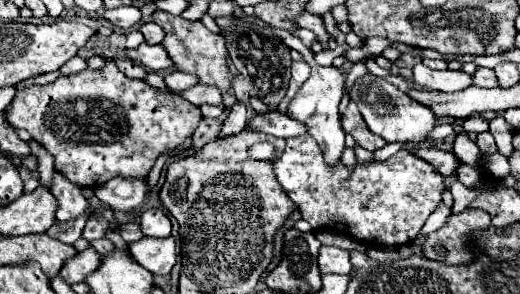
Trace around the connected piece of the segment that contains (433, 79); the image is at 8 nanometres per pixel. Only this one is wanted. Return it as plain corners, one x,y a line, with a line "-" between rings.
417,63
413,67
413,83
415,87
429,89
429,91
459,91
471,85
471,75
463,71
435,71

